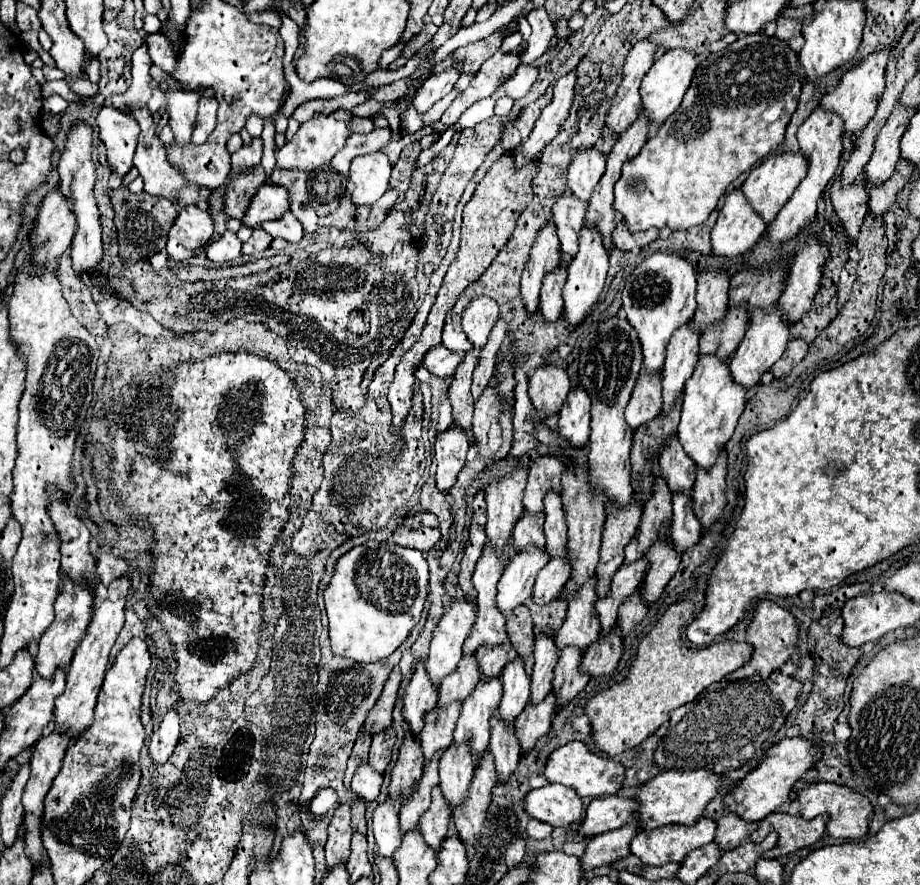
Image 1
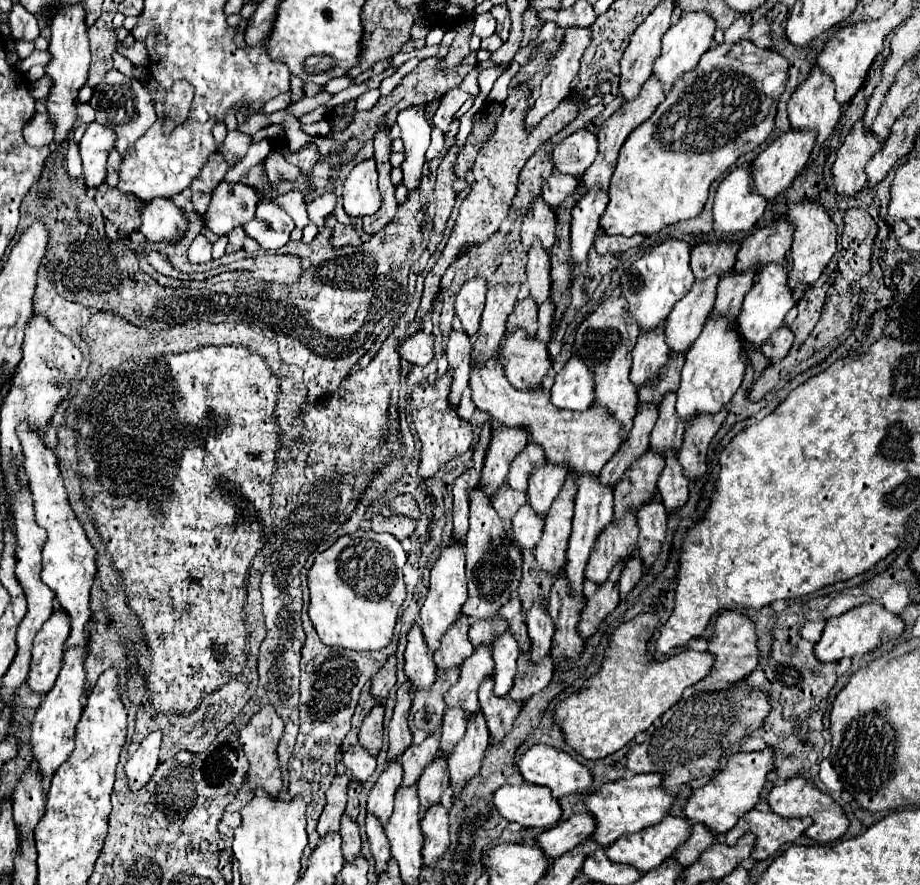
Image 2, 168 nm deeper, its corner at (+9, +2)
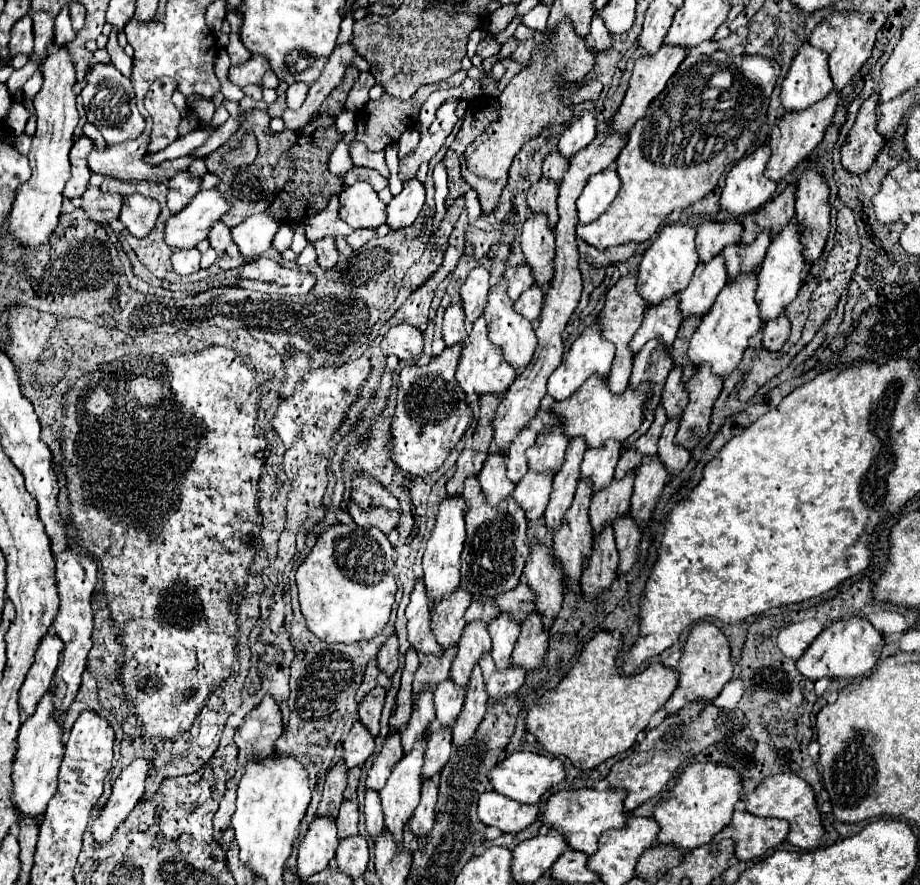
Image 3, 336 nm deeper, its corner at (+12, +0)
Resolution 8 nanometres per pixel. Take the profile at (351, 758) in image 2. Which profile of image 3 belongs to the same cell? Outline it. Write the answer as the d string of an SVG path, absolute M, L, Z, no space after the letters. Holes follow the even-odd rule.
M356 719L350 733L348 733L348 739L344 741L346 767L348 769L362 767L372 753L374 753L374 739L366 731L366 727Z

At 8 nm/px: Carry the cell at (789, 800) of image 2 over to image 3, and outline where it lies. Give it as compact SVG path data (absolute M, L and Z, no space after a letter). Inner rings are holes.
M780 773L774 777L768 777L764 783L760 783L756 787L754 793L744 797L744 805L746 811L758 817L778 817L778 819L786 819L790 823L790 833L788 833L788 841L800 849L812 851L818 849L824 837L824 825L820 821L820 813L814 801L814 791L812 787L798 775L794 773Z

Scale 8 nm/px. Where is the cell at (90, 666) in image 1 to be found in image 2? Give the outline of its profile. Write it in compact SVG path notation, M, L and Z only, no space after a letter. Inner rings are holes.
M75 647L65 651L63 667L55 681L55 687L47 693L45 701L41 701L33 721L31 721L31 735L29 735L29 749L33 761L37 763L37 771L43 775L43 781L51 781L53 773L67 761L73 751L75 739L75 725L83 713L83 693L85 693L85 659L89 657L89 649Z

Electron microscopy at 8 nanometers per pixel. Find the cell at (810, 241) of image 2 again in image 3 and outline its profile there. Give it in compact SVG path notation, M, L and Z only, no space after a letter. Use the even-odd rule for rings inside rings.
M806 171L800 175L796 189L796 221L802 229L804 261L814 265L826 245L830 233L830 189L820 173Z

